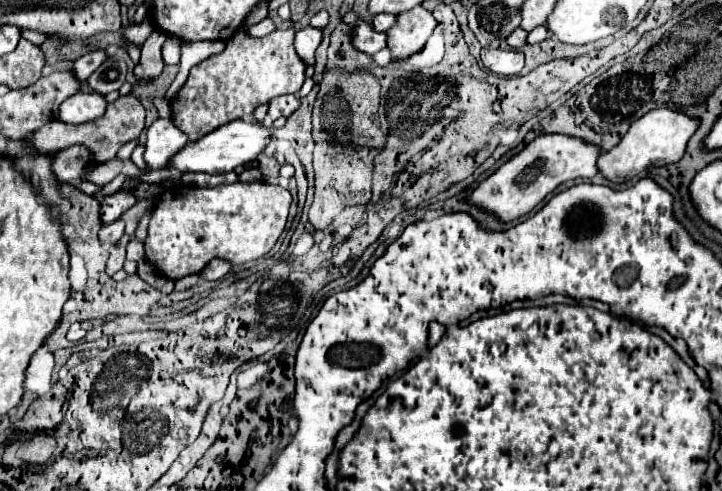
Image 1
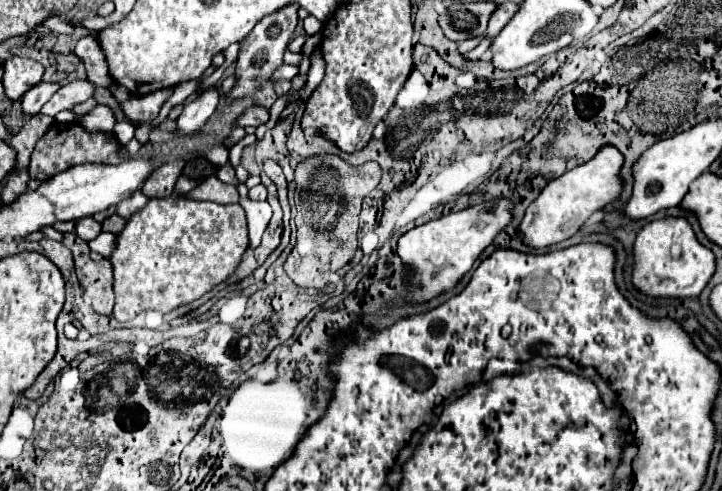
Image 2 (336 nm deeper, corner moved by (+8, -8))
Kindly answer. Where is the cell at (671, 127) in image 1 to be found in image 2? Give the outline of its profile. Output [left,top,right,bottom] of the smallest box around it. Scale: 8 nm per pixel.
[518,146,624,250]

